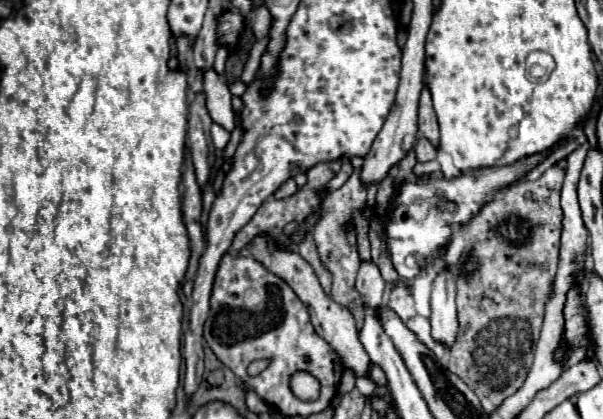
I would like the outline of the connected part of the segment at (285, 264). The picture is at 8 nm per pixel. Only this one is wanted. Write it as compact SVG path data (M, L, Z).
M256 238L250 246L252 254L256 256L256 260L260 260L272 274L280 276L296 294L298 298L302 300L302 304L308 308L310 312L310 318L312 318L312 324L318 332L320 338L324 338L332 350L340 356L340 360L344 362L344 366L348 370L352 370L356 374L356 378L370 378L370 358L366 354L366 350L362 348L360 340L358 340L358 330L356 330L356 324L354 324L354 316L350 314L350 310L338 302L334 302L320 286L312 266L298 254L298 252L292 252L292 250L280 250L274 242L266 240L266 238Z

